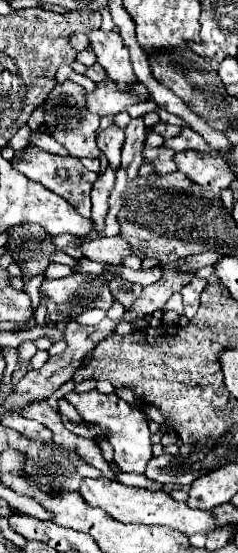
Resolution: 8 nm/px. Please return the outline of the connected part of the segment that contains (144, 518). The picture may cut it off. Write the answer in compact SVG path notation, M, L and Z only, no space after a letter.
M101 475L97 479L81 479L79 493L89 507L101 507L109 515L113 515L113 519L117 519L121 523L167 525L167 527L181 531L187 537L195 535L195 533L209 533L215 529L215 523L213 523L209 511L191 509L187 503L175 501L165 491L149 491L149 489L141 489L141 487L129 487L129 485L123 485L119 481L107 479L105 475Z

